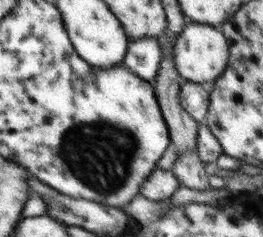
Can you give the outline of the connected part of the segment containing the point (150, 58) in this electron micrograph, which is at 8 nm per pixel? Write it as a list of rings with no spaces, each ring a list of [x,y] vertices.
[[[146,36],[129,41],[123,65],[152,84],[159,73],[161,57],[158,38]]]

